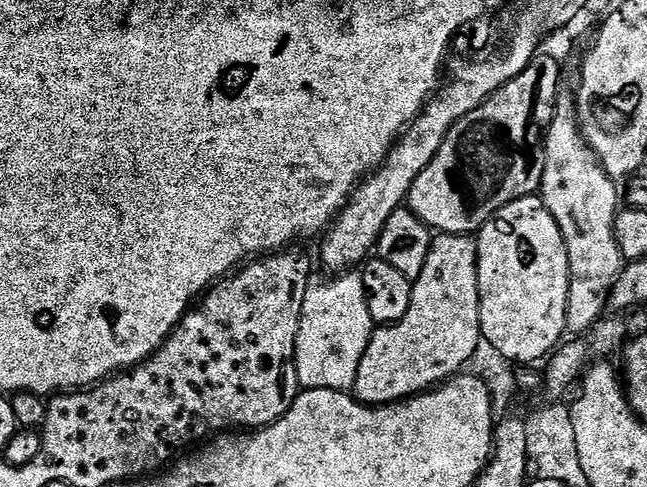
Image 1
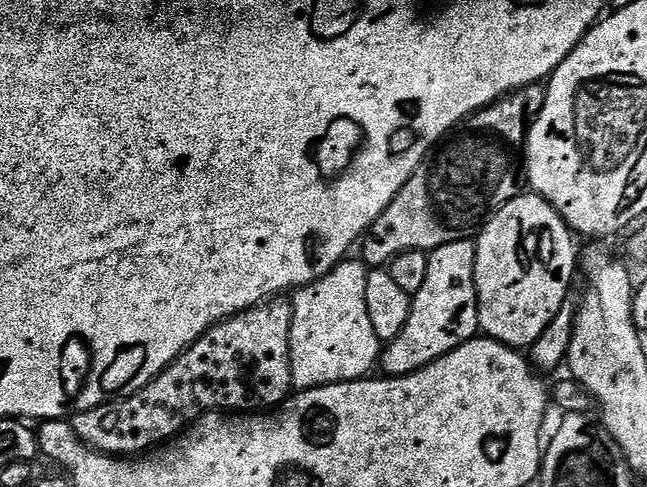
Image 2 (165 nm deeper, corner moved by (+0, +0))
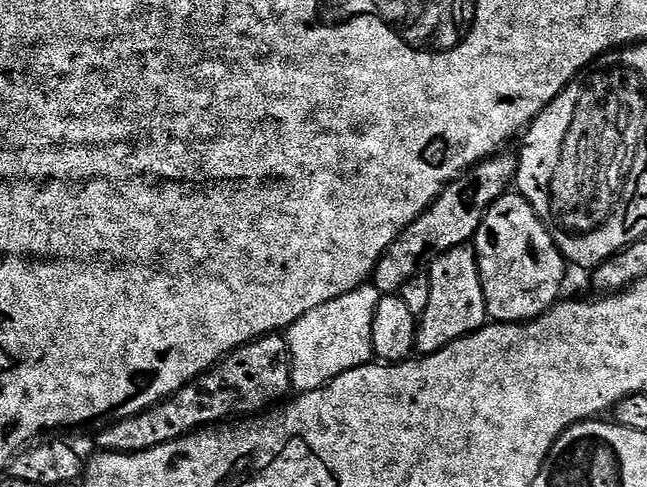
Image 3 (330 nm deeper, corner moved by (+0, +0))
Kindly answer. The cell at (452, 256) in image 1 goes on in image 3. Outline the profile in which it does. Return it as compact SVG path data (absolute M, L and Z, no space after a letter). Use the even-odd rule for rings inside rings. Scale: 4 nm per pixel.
M471 243L439 253L431 261L427 275L430 278L430 303L418 317L416 326L416 352L420 356L428 356L431 352L442 350L450 342L469 336L471 332L483 328L489 319L476 249Z

